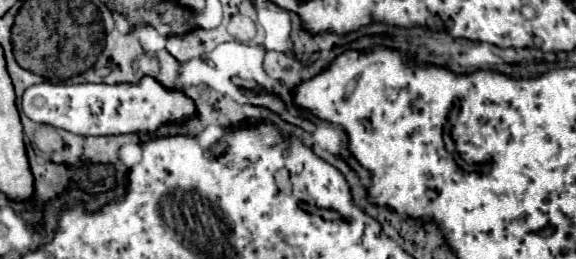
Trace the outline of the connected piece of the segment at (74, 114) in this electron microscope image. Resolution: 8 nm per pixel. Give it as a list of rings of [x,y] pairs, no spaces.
[[[142,78],[140,84],[34,84],[22,96],[24,114],[42,124],[50,124],[72,134],[98,136],[98,134],[128,134],[152,132],[162,122],[186,120],[194,112],[192,100],[178,90],[162,88],[154,78]]]

